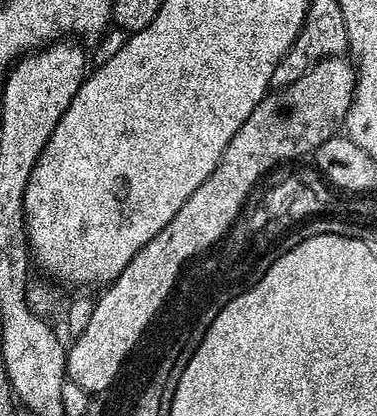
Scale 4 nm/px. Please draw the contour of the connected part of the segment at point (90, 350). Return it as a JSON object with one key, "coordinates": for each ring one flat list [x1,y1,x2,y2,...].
{"coordinates":[[342,56,326,58,310,67,306,75,297,78,287,90,267,93,252,116,244,120,240,132,232,136,228,148,224,148,224,156,220,156,220,164,216,164,212,176,208,176,208,180,204,180,204,184,200,184,200,188,196,188,196,192,192,192,192,196,184,200,180,212,176,212,176,216,172,216,172,220,168,220,168,224,164,224,164,228,160,228,160,232,156,232,156,236,152,236,152,240,148,240,148,244,144,244,144,248,140,248,140,252,132,256,128,268,124,268,124,272,120,272,120,276,116,276,116,280,99,293,103,294,97,295,92,320,88,320,84,332,77,335,73,339,74,343,69,343,68,346,66,373,69,381,75,382,90,395,94,395,99,387,107,386,110,378,114,378,115,370,118,370,118,363,122,362,122,355,130,350,134,338,138,338,139,331,146,326,147,320,152,320,150,314,154,314,154,308,165,307,174,294,180,281,178,273,182,274,184,270,182,265,189,258,197,259,205,255,226,238,247,199,254,194,254,185,258,181,261,183,271,170,281,167,285,158,298,158,301,154,313,155,315,148,324,144,324,140,335,137,343,129,346,113,354,99,356,81,355,67,351,63,349,66,346,60]]}

